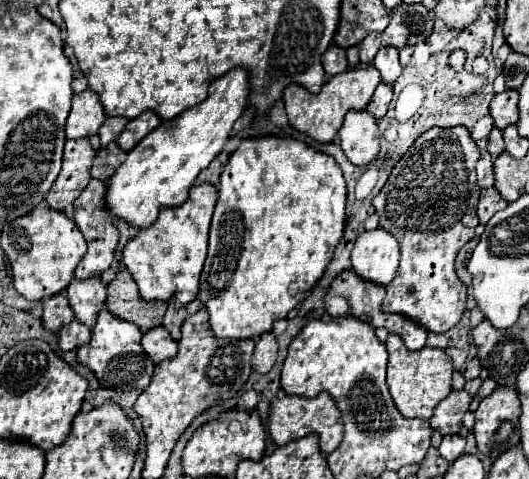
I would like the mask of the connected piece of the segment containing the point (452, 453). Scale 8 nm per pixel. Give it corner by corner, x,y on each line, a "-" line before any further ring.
444,435
438,451
446,461
452,463
464,453
464,445
466,445
466,441
460,435

